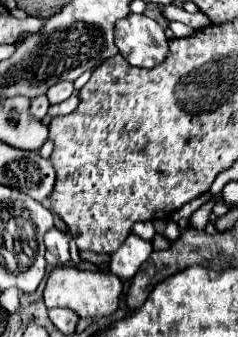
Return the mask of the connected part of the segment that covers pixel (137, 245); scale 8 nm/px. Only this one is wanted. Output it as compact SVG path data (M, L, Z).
M129 234L127 240L123 242L123 246L111 256L109 262L109 272L119 276L119 278L133 278L135 272L139 270L139 266L149 258L149 254L153 252L151 242L139 238L137 234Z

